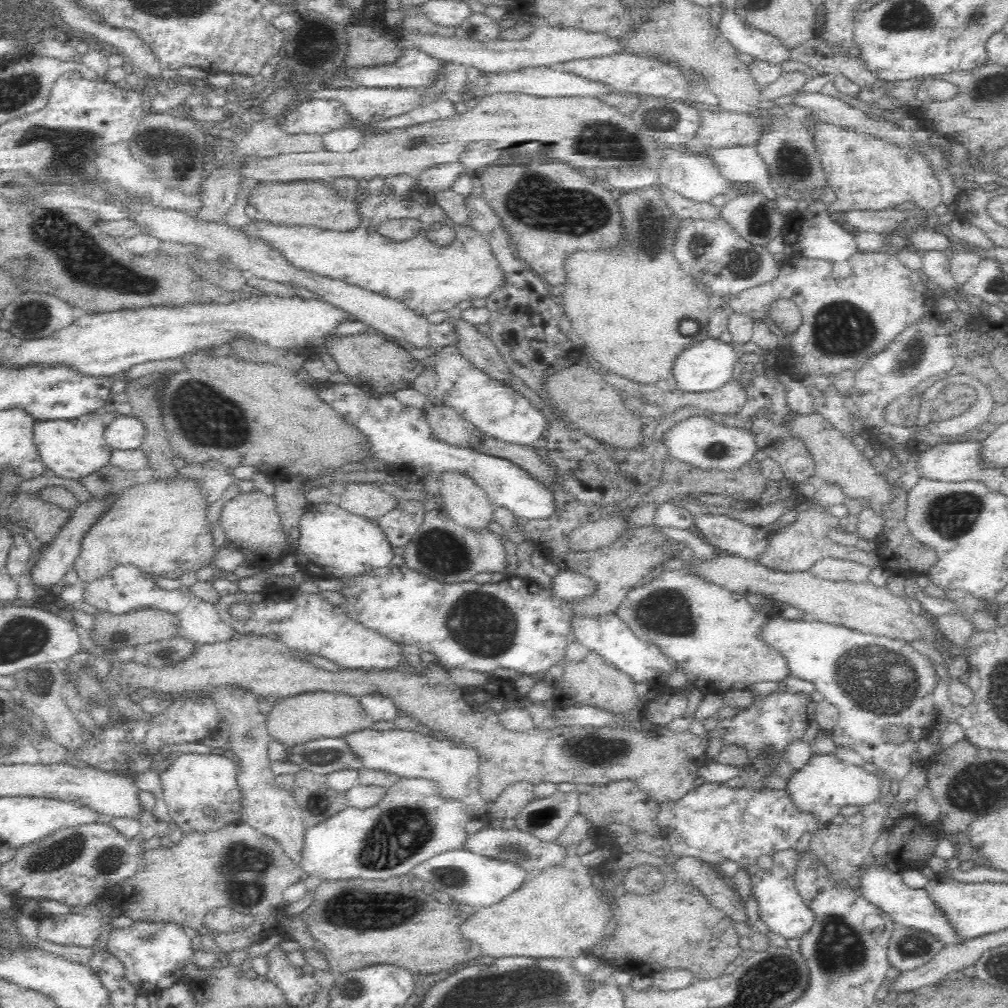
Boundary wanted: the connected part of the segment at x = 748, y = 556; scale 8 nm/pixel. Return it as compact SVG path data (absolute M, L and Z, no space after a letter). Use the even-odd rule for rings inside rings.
M710 512L693 514L692 525L692 530L711 547L738 554L738 557L746 560L754 560L766 550L770 535L763 528L757 528L752 533L752 526L724 514Z

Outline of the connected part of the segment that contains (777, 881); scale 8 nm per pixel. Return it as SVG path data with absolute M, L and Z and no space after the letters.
M788 847L770 855L772 857L770 870L759 868L751 877L751 892L758 900L760 916L770 930L774 930L786 939L804 938L814 926L816 915L813 909L805 903L792 880L797 852L794 847Z

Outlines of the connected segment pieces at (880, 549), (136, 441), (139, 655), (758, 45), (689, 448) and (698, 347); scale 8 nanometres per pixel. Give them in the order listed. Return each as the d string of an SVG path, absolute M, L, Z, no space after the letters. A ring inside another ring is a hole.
M820 413L801 415L796 420L796 435L806 439L806 445L815 460L815 476L820 484L837 486L848 503L854 509L870 509L882 520L882 532L875 539L875 551L879 565L893 574L906 574L909 577L927 574L939 562L939 551L934 546L915 540L907 530L907 491L900 484L892 484L888 478L878 472L872 459L866 458L860 442L851 439L844 432L834 427Z
M115 414L106 425L104 440L116 450L132 450L141 446L145 438L144 423L131 414Z
M178 635L155 640L148 644L135 647L134 662L136 665L162 671L178 667L194 658L196 650L204 643Z
M725 10L719 22L719 30L742 53L745 58L759 59L772 65L791 61L791 50L782 40L748 26L738 18L734 10Z
M710 415L690 416L663 434L670 455L700 468L738 470L750 462L758 447L758 433L748 425L717 421Z
M712 338L701 340L678 356L676 366L673 368L672 382L684 392L704 392L709 394L724 386L732 378L734 364L736 364L738 359L739 354L734 351L733 343L726 343Z

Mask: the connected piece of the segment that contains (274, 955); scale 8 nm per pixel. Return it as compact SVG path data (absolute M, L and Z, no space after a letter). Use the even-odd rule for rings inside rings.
M277 946L267 956L270 970L266 975L283 990L291 1006L306 1006L312 1002L318 991L318 983L312 974L288 961L286 953Z

